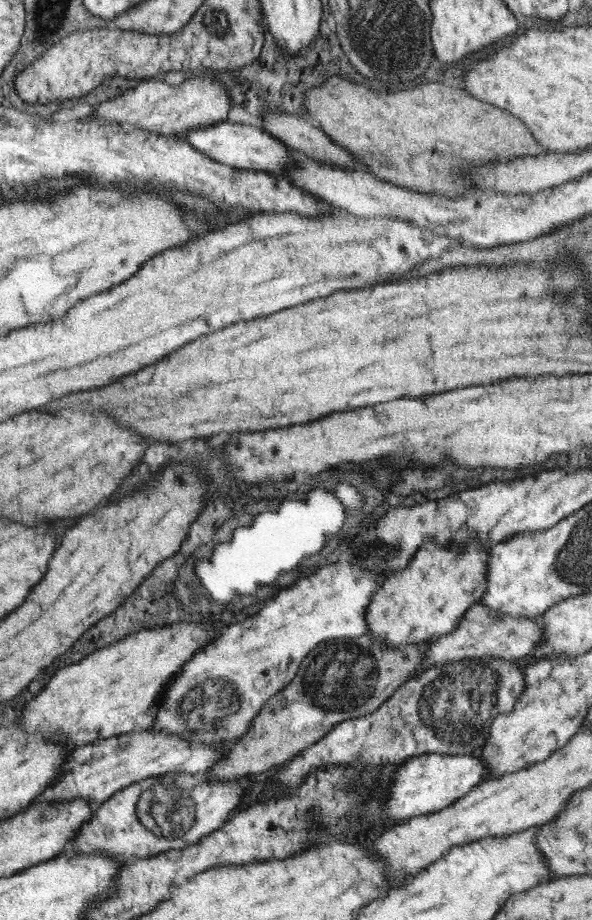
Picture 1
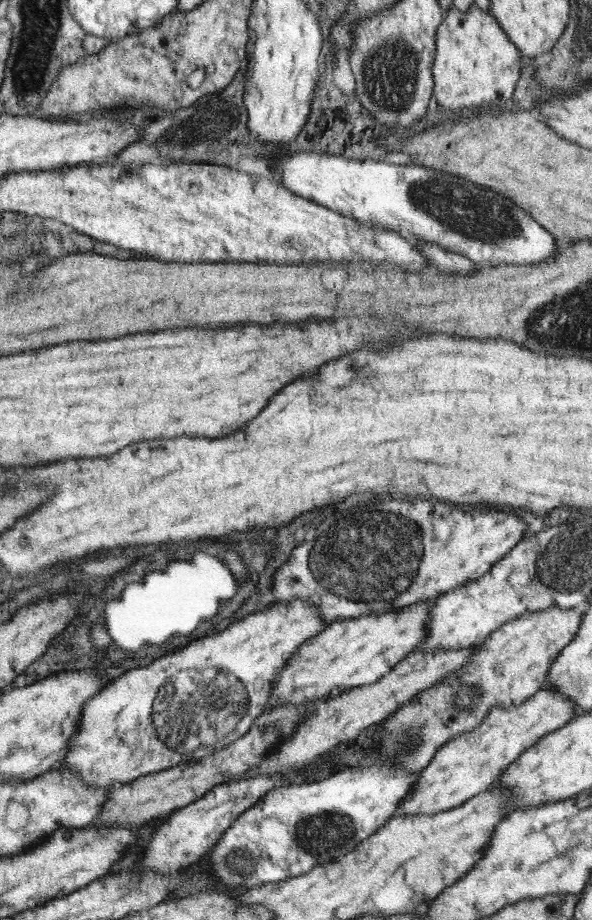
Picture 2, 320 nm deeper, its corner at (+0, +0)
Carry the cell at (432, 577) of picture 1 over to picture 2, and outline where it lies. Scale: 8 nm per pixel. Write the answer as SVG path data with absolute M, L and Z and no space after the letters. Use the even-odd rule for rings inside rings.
M417 601L403 609L339 619L328 624L323 633L301 645L284 669L280 670L280 677L273 684L265 710L286 702L303 704L310 700L323 700L328 694L373 685L425 642L424 638L429 636L429 618L432 617L429 612L431 604Z

